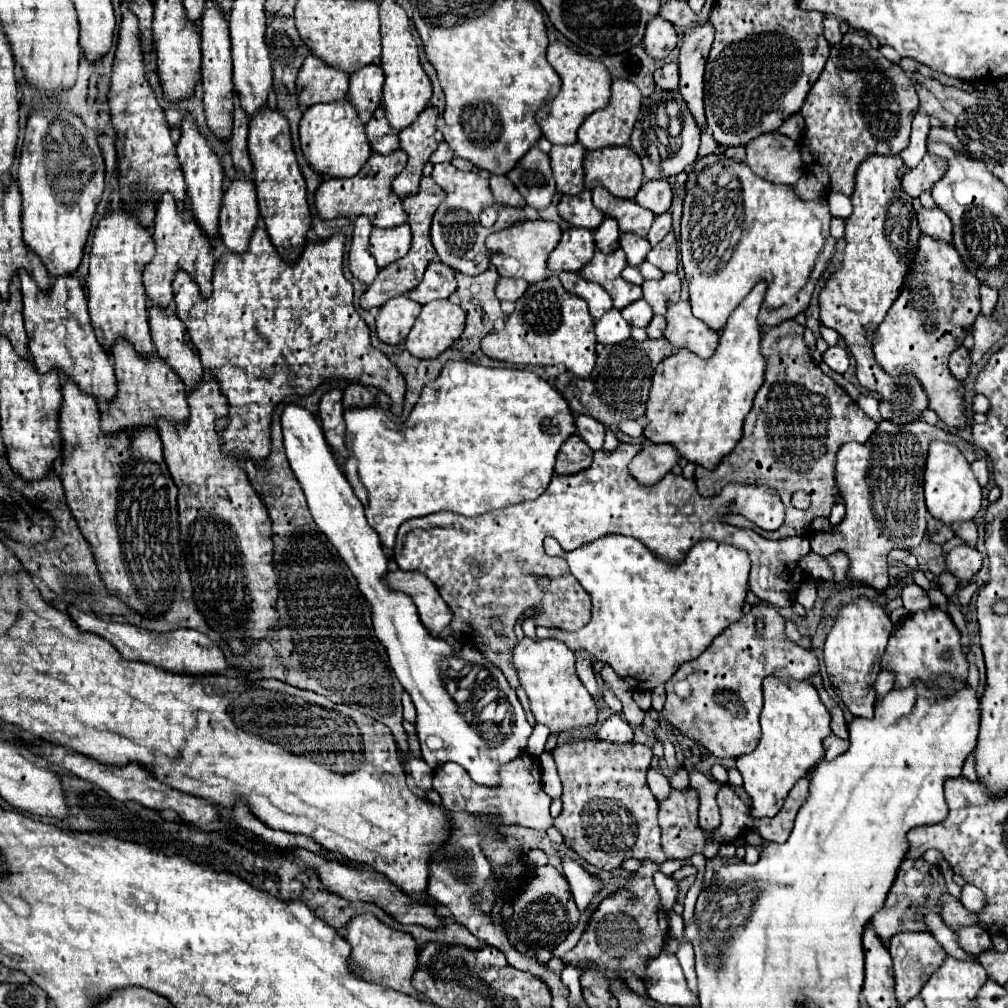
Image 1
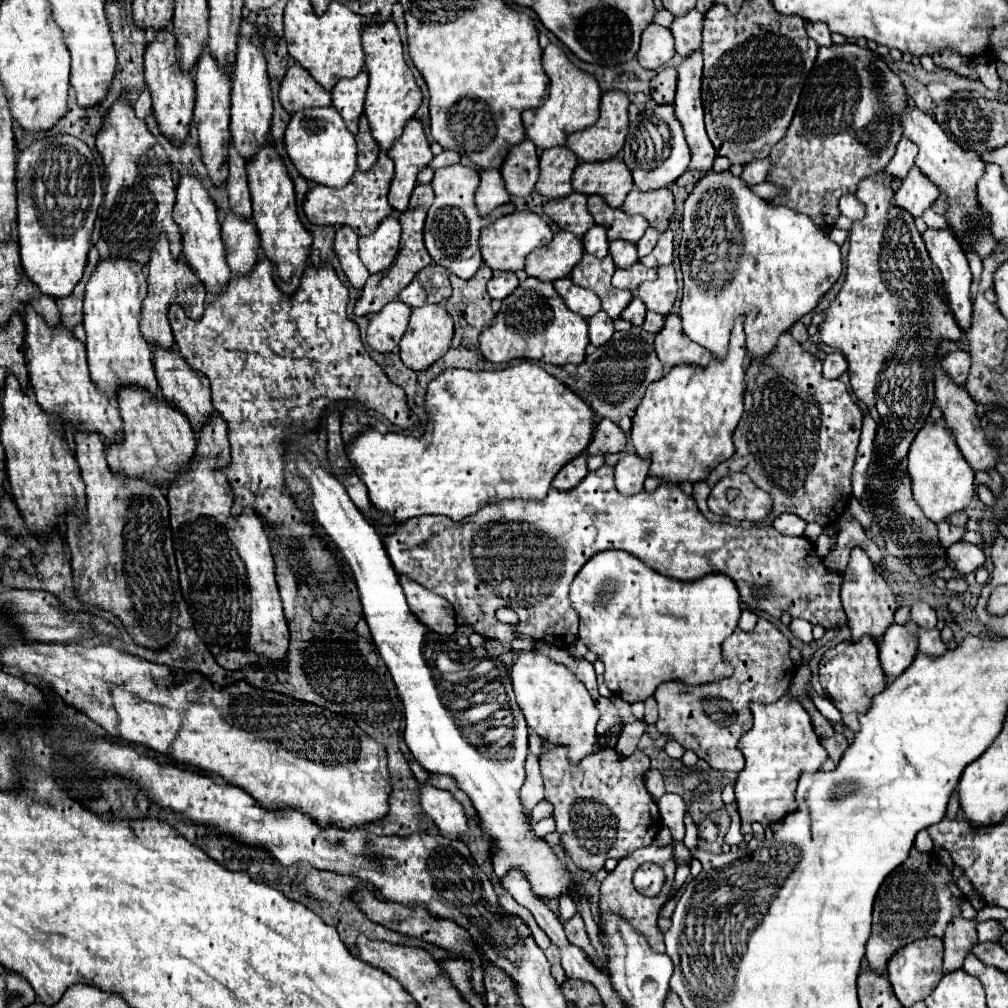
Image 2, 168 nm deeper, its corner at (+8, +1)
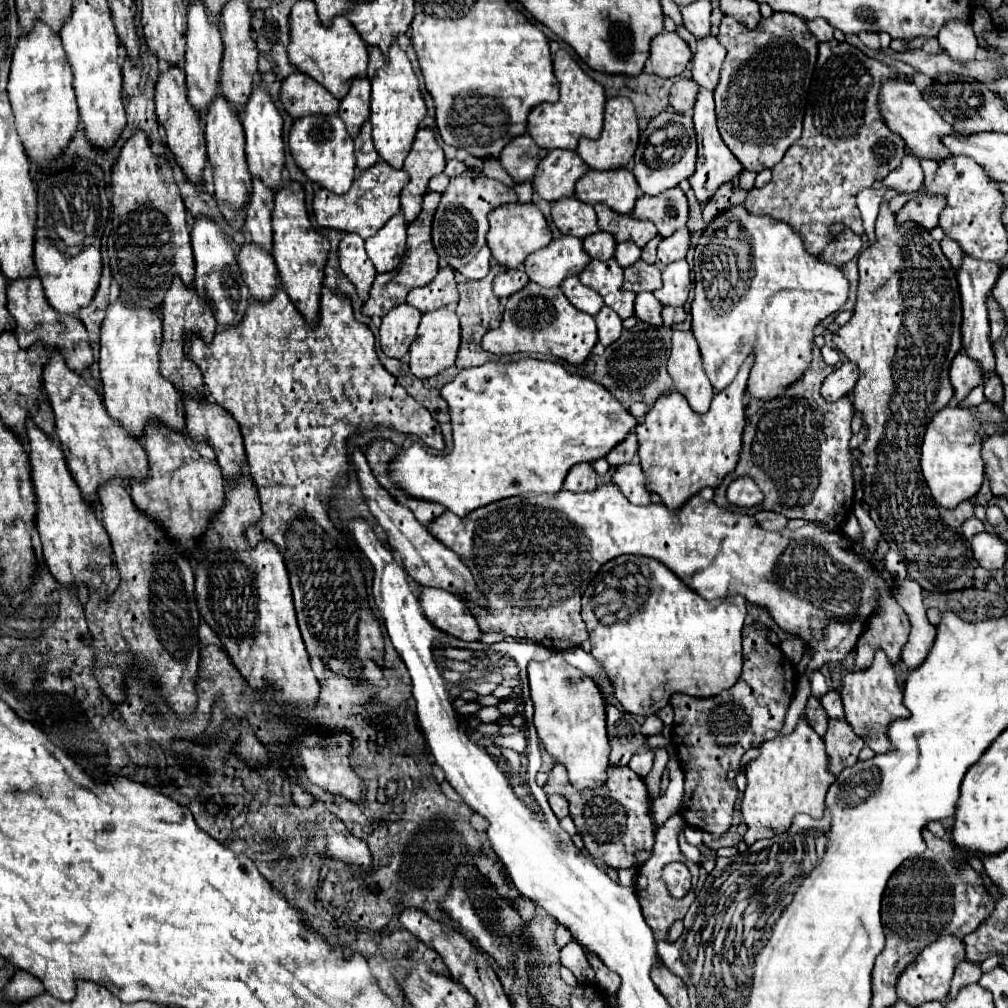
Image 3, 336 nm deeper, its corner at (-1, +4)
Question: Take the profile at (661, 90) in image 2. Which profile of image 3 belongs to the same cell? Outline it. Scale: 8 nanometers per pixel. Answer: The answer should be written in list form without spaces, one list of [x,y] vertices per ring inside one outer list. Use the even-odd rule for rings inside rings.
[[[680,78],[670,90],[670,106],[674,108],[674,112],[686,114],[694,108],[696,96],[698,96],[698,84],[694,84],[692,80]]]

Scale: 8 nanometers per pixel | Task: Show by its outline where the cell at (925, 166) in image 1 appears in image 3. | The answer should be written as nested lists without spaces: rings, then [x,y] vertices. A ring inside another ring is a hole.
[[[918,196],[902,208],[902,212],[896,216],[896,224],[900,226],[910,220],[910,222],[916,222],[918,226],[922,226],[924,230],[932,230],[938,226],[938,216],[944,206],[946,206],[944,198]]]

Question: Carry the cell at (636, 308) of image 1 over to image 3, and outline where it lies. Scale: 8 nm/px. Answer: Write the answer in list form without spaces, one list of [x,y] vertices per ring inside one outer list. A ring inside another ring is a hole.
[[[642,292],[636,296],[636,316],[652,326],[662,326],[662,304],[652,292]]]

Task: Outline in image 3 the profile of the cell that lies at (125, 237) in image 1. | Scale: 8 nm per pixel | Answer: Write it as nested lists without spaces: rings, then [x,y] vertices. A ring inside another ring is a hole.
[[[116,300],[106,310],[100,336],[100,376],[104,386],[104,406],[112,420],[116,420],[130,436],[140,440],[148,422],[164,424],[166,428],[184,434],[186,414],[184,398],[160,374],[160,344],[162,322],[150,310],[136,310],[130,302]]]

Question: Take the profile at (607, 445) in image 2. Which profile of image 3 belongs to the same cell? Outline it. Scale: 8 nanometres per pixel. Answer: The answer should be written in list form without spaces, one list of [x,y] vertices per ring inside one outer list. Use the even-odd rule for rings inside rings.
[[[634,430],[628,434],[628,438],[624,442],[620,442],[608,456],[608,464],[610,466],[622,466],[622,464],[630,464],[630,462],[636,462],[636,450],[638,450],[638,444],[636,444],[636,434]]]

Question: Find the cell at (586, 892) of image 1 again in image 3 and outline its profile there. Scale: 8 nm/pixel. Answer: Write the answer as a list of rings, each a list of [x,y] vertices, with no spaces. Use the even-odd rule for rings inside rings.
[[[570,942],[560,950],[562,966],[566,966],[582,984],[594,984],[594,970],[588,966],[586,952],[576,942]]]

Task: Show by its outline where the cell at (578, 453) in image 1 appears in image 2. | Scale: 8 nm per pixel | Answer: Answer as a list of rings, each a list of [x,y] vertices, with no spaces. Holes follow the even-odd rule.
[[[581,453],[561,467],[561,471],[553,477],[553,487],[561,491],[573,489],[585,477],[585,473],[587,473],[587,461],[585,461],[585,455]]]

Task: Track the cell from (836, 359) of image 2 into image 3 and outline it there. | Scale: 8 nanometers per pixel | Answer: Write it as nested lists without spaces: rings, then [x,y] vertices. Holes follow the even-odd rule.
[[[844,362],[840,368],[836,368],[832,374],[826,376],[820,394],[822,398],[826,398],[826,402],[836,402],[848,396],[848,392],[852,392],[856,380],[858,380],[858,368],[852,362]]]

